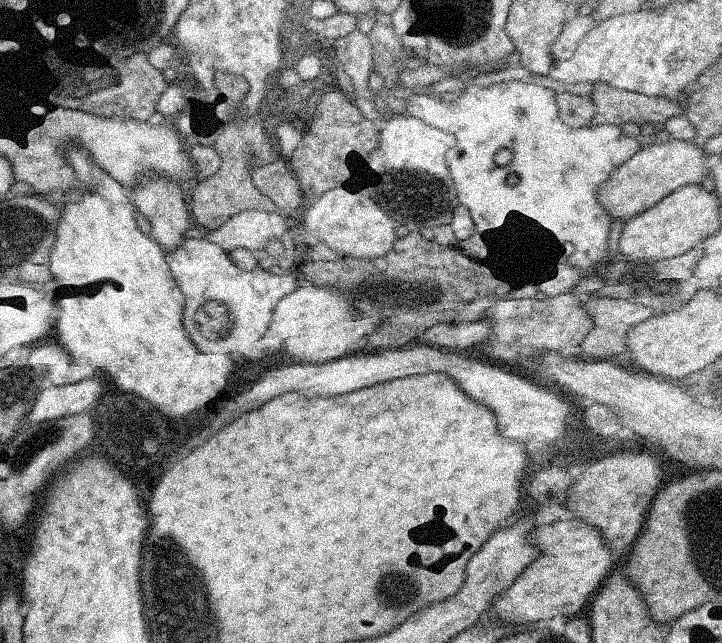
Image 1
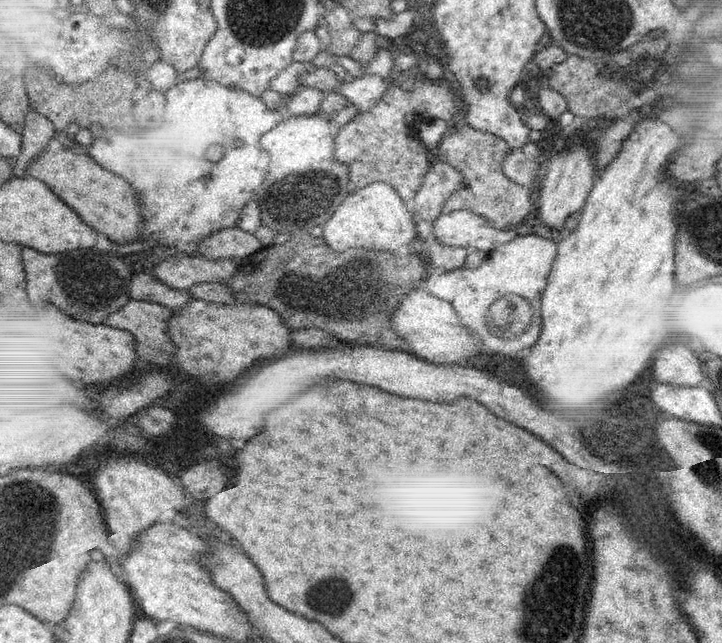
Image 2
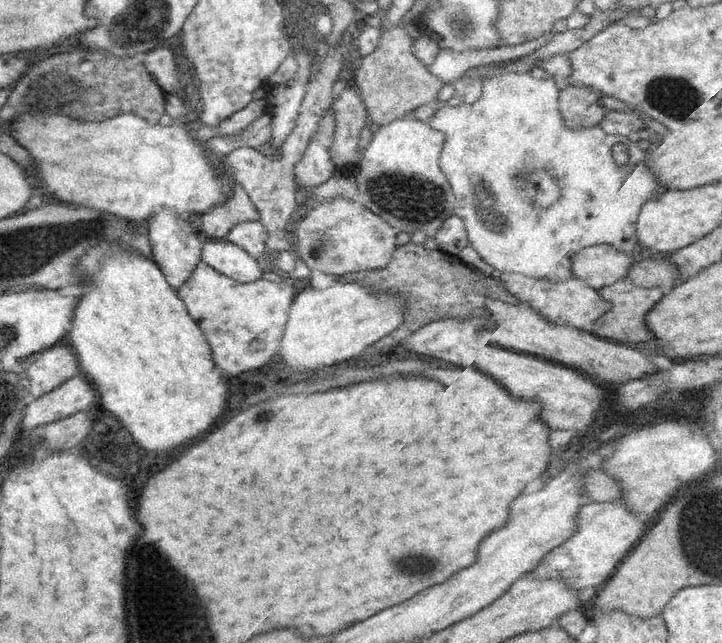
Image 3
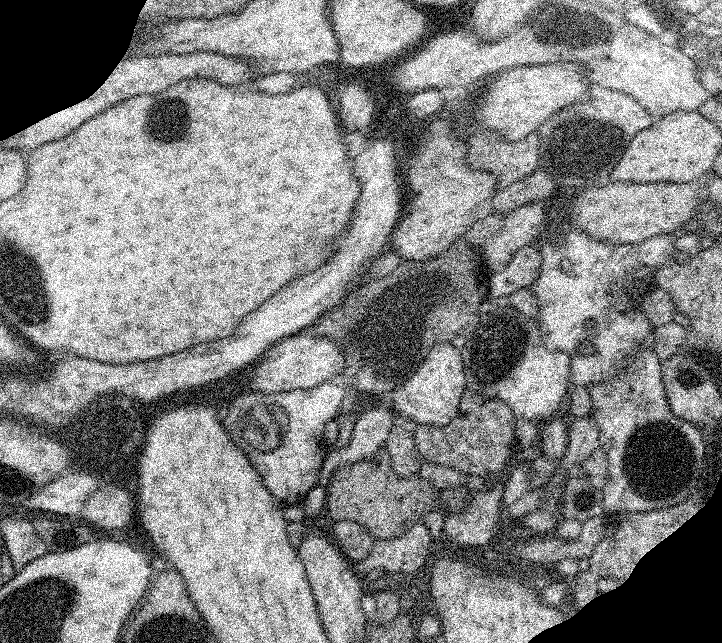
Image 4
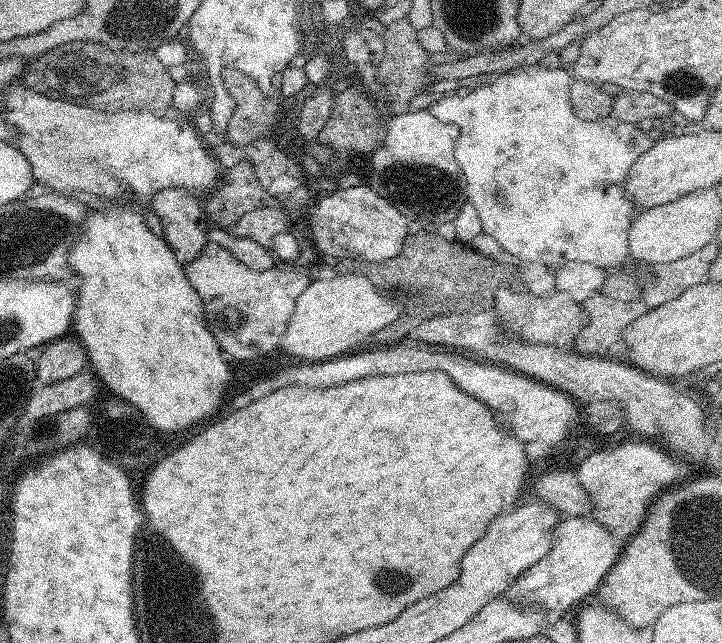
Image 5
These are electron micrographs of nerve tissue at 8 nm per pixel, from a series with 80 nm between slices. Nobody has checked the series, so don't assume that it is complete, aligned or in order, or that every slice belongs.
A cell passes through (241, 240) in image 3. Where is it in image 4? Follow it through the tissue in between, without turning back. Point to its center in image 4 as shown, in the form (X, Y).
(370, 429)

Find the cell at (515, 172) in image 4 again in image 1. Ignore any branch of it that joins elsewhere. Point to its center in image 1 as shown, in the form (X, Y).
(612, 318)

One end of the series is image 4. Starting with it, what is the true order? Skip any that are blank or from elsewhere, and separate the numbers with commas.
4, 2, 1, 5, 3

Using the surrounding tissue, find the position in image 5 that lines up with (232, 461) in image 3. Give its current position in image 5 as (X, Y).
(244, 448)

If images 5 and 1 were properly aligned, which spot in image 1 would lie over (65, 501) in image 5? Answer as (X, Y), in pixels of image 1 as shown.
(78, 500)

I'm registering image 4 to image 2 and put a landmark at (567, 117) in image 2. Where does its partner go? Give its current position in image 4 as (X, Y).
(369, 602)

